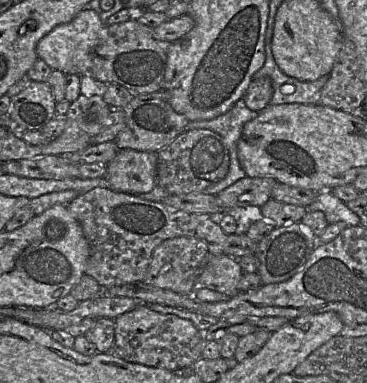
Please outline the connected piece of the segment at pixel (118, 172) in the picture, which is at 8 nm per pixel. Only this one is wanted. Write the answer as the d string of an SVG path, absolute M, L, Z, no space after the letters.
M119 150L106 166L109 189L137 196L157 184L157 152Z

